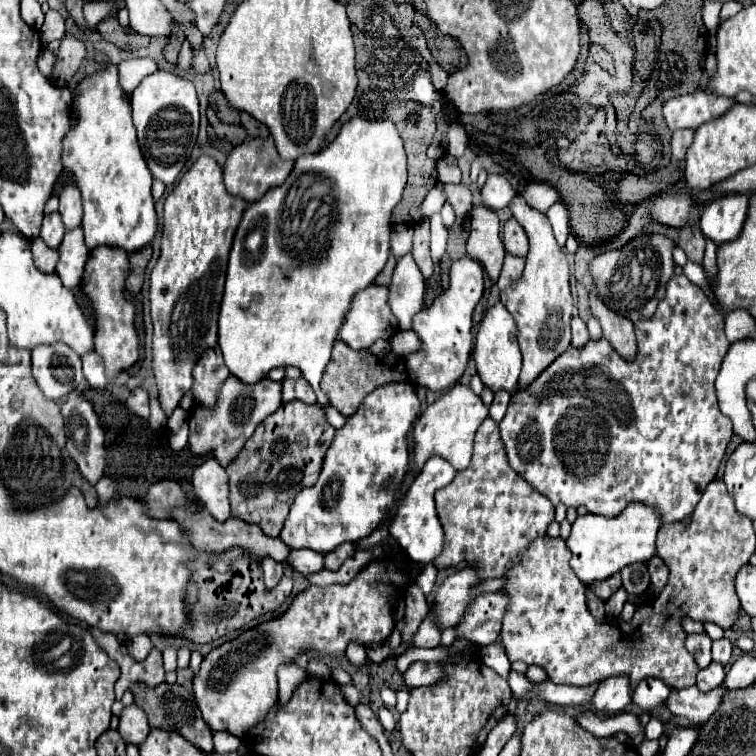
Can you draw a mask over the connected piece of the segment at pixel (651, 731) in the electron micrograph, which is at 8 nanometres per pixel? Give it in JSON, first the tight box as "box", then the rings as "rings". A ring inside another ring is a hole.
{"box":[646,717,664,741],"rings":[[[652,717],[652,719],[648,721],[648,725],[646,725],[646,739],[648,739],[648,741],[654,741],[654,739],[658,739],[662,733],[664,733],[664,729],[662,729],[660,719]]]}

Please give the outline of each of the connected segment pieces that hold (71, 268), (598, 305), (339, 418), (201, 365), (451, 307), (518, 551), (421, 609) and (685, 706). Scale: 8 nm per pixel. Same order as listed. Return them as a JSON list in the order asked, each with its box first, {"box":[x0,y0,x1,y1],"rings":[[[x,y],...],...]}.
[{"box":[58,227,90,289],"rings":[[[80,227],[66,231],[64,241],[58,251],[60,251],[58,275],[68,289],[74,289],[82,283],[84,267],[90,257],[90,249],[84,243],[84,231]]]},{"box":[590,289,638,361],"rings":[[[594,289],[590,291],[590,309],[592,309],[592,315],[600,321],[604,337],[614,347],[614,351],[618,351],[618,355],[622,359],[634,361],[636,359],[636,351],[638,351],[638,343],[636,343],[634,325],[630,323],[630,319],[612,313],[602,303],[602,299],[598,297],[598,293]]]},{"box":[320,405,346,429],"rings":[[[320,405],[320,409],[324,411],[324,415],[326,415],[326,419],[328,419],[328,423],[332,425],[332,427],[336,427],[336,429],[340,429],[344,423],[346,423],[346,417],[344,415],[340,415],[334,407],[330,407],[330,405]]]},{"box":[194,347,230,409],"rings":[[[218,347],[208,349],[194,367],[194,399],[198,399],[204,407],[212,409],[218,401],[218,391],[228,375],[230,371],[226,371],[222,351],[218,351]]]},{"box":[406,257,484,391],"rings":[[[464,257],[452,263],[450,287],[436,301],[414,317],[414,331],[424,343],[424,351],[406,357],[408,375],[420,385],[438,391],[452,387],[464,373],[472,351],[472,311],[484,291],[484,269],[478,261]]]},{"box":[434,417,554,579],"rings":[[[490,417],[476,431],[470,467],[458,471],[450,485],[438,489],[434,501],[444,527],[444,551],[434,565],[442,569],[456,563],[478,563],[482,579],[504,577],[506,567],[522,555],[530,541],[546,535],[554,521],[552,503],[512,471],[502,447],[498,423]]]},{"box":[402,585,428,639],"rings":[[[416,585],[410,587],[410,593],[406,597],[406,621],[408,623],[406,623],[402,637],[406,637],[406,639],[412,637],[414,631],[418,629],[420,621],[426,617],[426,613],[428,613],[428,603],[426,603],[424,593],[420,589],[416,589]]]},{"box":[668,685,728,723],"rings":[[[724,685],[702,693],[698,691],[698,687],[688,687],[688,689],[674,689],[668,697],[668,709],[678,715],[678,717],[686,717],[692,723],[706,723],[706,719],[710,719],[710,715],[714,715],[714,711],[718,711],[724,695],[728,693],[728,689]]]}]

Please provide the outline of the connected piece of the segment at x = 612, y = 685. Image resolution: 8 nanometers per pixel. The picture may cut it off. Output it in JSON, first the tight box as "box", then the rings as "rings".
{"box":[590,675,632,715],"rings":[[[614,675],[608,677],[604,683],[600,683],[598,691],[592,697],[590,709],[602,715],[618,715],[630,701],[632,701],[632,689],[628,677]]]}

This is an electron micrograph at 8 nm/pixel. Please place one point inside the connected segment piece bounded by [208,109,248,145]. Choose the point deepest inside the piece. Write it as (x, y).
(235, 134)

